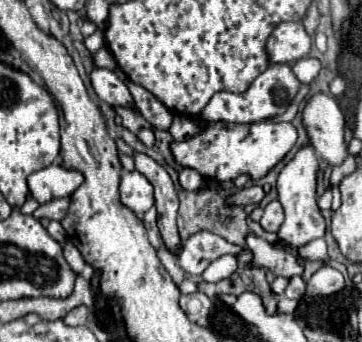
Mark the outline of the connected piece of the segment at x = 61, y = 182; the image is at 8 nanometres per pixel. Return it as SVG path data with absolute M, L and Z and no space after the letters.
M52 163L30 175L28 187L30 195L38 203L48 203L52 199L70 197L84 183L84 175L80 171L68 169L60 163Z

